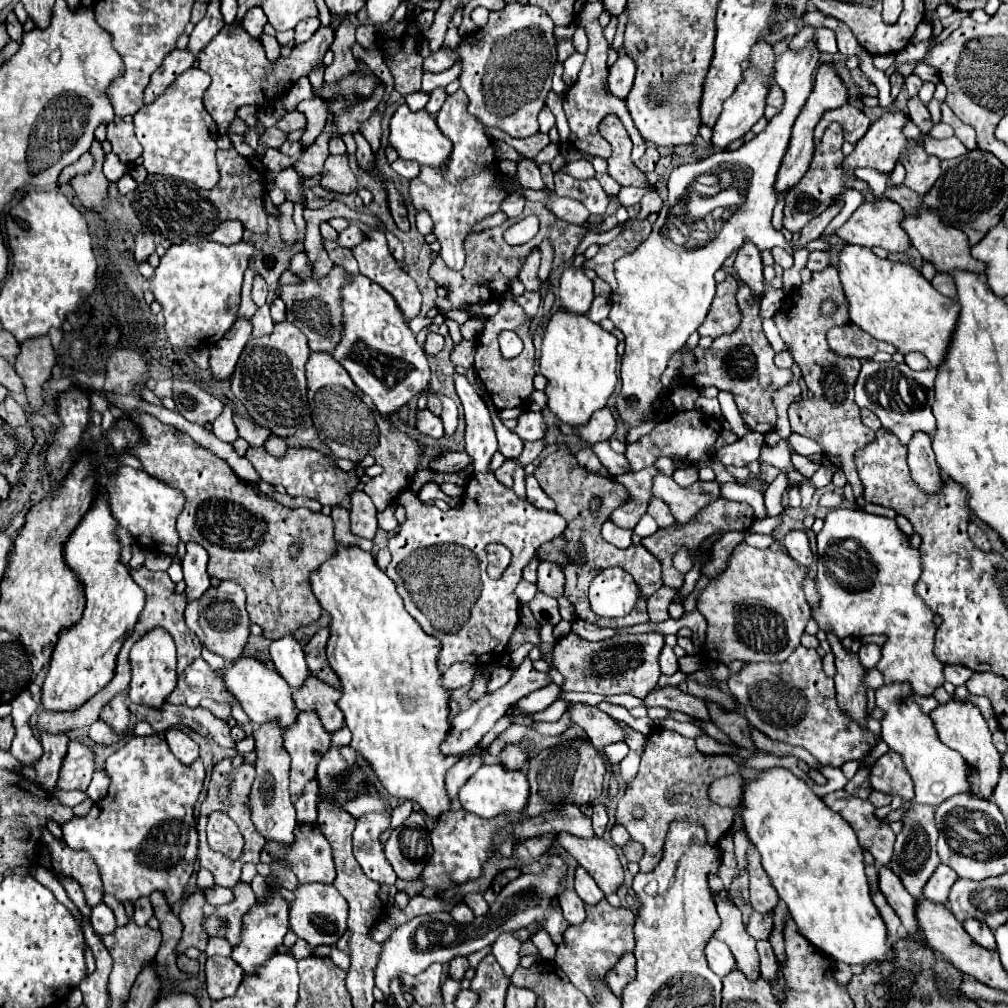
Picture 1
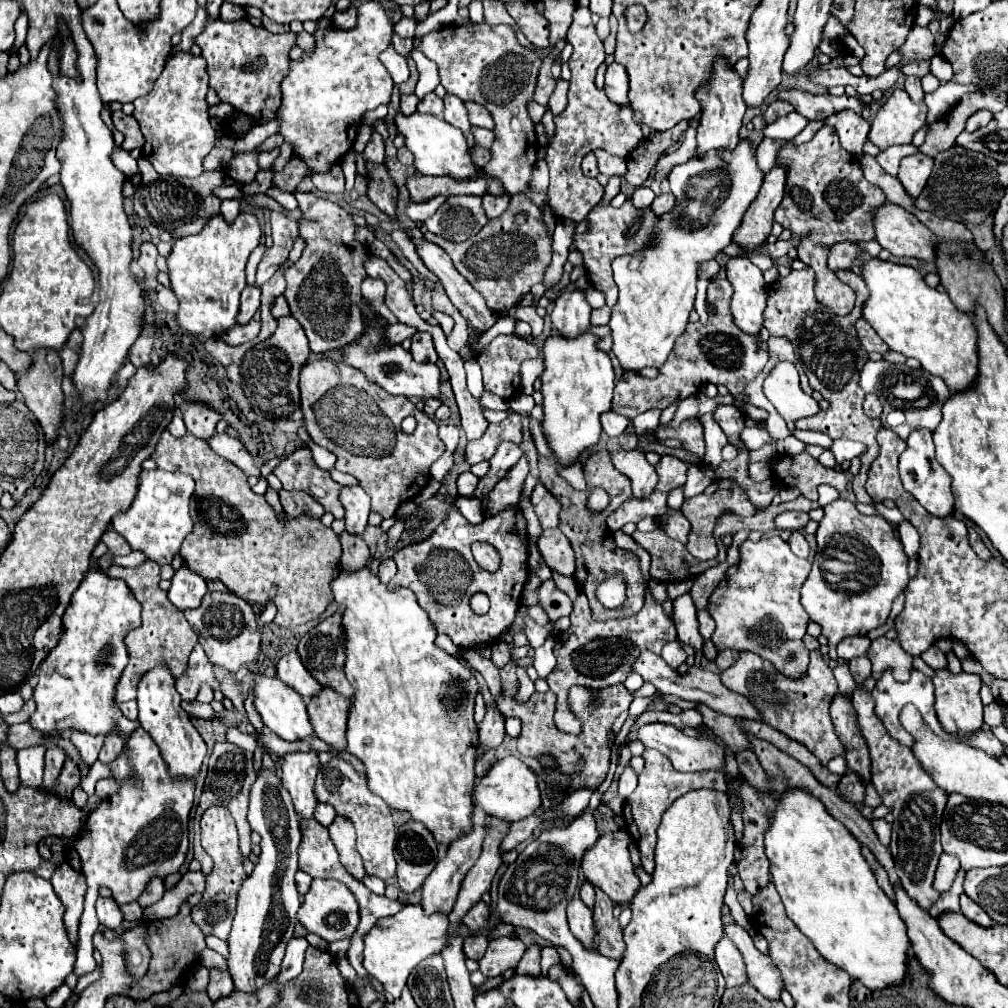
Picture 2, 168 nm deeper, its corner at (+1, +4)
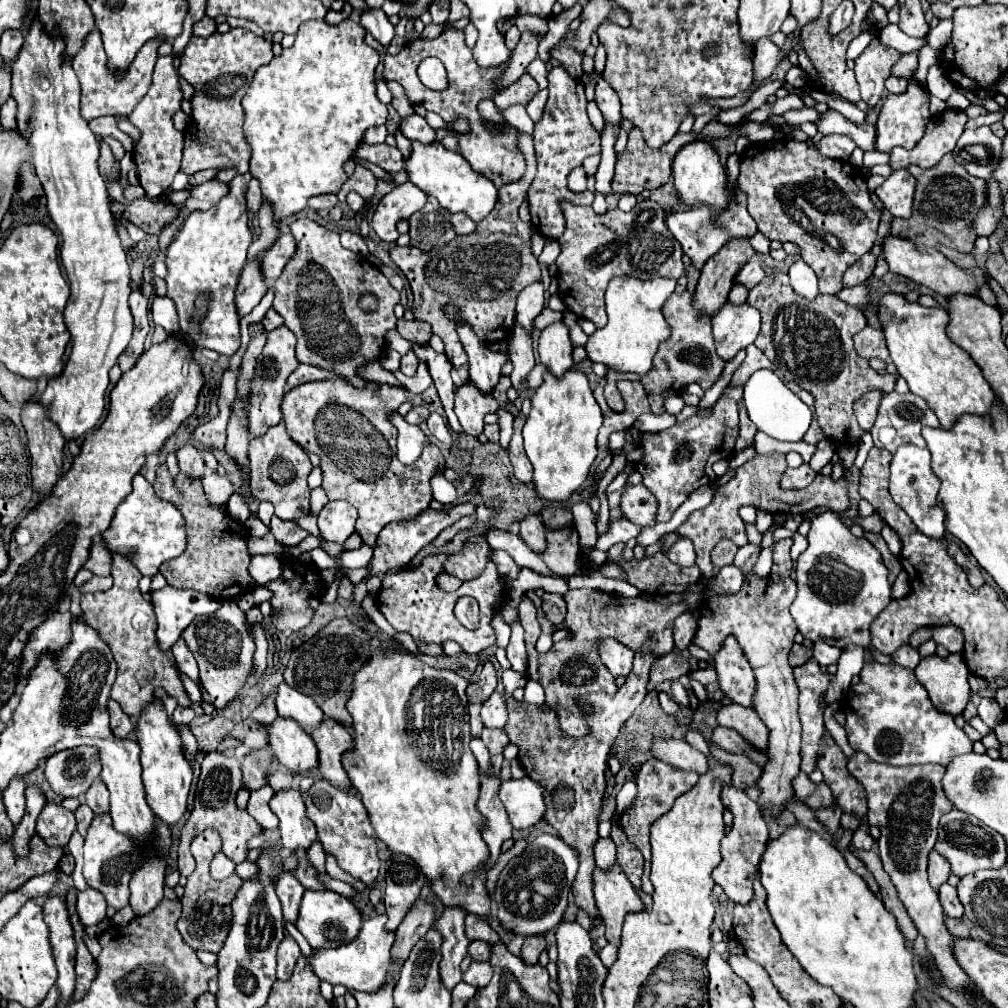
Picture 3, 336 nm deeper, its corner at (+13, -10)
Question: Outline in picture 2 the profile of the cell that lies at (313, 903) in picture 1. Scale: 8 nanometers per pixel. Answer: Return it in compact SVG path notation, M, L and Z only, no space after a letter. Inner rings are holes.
M313 880L309 892L303 896L303 904L297 912L297 918L307 928L307 932L313 932L327 942L335 942L335 940L341 940L341 938L349 938L357 930L359 906L357 906L355 896L341 882Z

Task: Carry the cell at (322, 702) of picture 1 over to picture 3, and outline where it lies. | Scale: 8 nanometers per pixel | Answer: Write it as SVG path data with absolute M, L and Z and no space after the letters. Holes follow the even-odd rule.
M323 720L323 724L319 724L311 736L319 748L321 776L335 784L339 790L349 790L351 782L343 772L341 756L355 746L351 732L347 728L341 728L341 724L335 724L335 720Z

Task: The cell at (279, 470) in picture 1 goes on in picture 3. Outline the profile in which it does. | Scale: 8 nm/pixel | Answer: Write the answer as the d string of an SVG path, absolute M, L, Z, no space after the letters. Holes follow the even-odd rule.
M285 422L271 426L263 436L249 442L249 464L251 464L251 494L263 502L269 500L275 506L275 516L283 520L295 520L309 514L309 488L307 476L313 470L307 452L291 440Z

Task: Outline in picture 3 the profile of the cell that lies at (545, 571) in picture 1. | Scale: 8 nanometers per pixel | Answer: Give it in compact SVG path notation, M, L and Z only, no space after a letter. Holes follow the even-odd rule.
M559 528L547 532L547 552L543 552L545 564L559 576L573 576L579 568L579 534L575 528Z

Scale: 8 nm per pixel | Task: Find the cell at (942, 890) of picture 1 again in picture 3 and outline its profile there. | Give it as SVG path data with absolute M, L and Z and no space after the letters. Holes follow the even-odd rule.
M931 850L929 852L929 880L931 880L931 886L939 888L939 884L947 882L949 874L951 874L951 864L937 850Z

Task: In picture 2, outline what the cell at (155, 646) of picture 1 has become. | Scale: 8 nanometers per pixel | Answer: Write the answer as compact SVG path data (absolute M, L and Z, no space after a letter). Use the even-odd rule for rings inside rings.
M161 664L153 670L145 672L137 684L137 704L139 704L139 722L157 742L163 760L167 762L171 776L197 776L203 758L205 758L205 742L189 720L189 714L181 710L181 696L175 690L175 678L169 666Z

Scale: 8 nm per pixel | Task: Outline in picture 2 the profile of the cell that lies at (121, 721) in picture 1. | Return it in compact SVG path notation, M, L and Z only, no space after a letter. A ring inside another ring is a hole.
M111 730L111 734L105 736L105 742L103 742L103 748L99 752L99 760L109 764L111 760L115 760L115 756L119 754L119 750L123 748L123 738L121 738L121 732L119 730Z

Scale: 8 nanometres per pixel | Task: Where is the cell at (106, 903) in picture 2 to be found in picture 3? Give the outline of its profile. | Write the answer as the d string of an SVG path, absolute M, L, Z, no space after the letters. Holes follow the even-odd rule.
M93 888L77 892L77 914L83 926L97 926L105 918L107 902L103 900L101 892Z

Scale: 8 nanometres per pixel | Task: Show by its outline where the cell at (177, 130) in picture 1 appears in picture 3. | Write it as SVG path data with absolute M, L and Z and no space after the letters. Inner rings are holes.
M163 56L157 60L153 70L153 80L149 92L135 106L129 120L143 132L141 140L135 144L133 158L139 168L139 180L145 194L153 200L163 190L167 190L179 172L181 156L183 156L183 132L173 126L173 114L181 108L183 94L179 90L179 74L173 68L173 56Z

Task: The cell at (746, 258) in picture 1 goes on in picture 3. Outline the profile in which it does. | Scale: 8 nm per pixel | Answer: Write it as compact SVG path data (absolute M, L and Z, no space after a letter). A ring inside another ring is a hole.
M727 302L711 320L713 326L713 338L715 338L715 350L721 360L729 362L735 358L735 354L743 348L747 348L759 334L761 316L757 308L751 308L749 304L735 306Z

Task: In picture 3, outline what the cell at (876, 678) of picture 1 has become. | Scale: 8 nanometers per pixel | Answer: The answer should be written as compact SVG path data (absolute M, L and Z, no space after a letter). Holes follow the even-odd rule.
M855 752L855 756L847 764L847 770L857 782L863 784L867 792L869 804L867 820L871 826L881 828L881 838L877 840L877 844L883 868L891 876L895 888L899 890L899 898L905 904L909 916L913 918L917 930L925 936L927 948L935 960L935 966L943 982L955 990L977 992L977 986L953 956L955 936L947 930L945 926L947 916L943 912L935 888L927 880L927 854L935 846L939 818L953 808L941 784L945 776L945 766L941 764L923 764L907 768L887 766L869 760L869 756L863 756L861 752Z

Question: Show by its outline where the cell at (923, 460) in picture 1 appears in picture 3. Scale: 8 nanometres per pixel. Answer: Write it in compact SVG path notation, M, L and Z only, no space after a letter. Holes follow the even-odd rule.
M899 446L891 460L891 484L889 484L891 498L907 512L907 516L915 522L915 526L929 538L943 538L945 536L945 516L943 510L937 506L937 492L939 492L939 478L931 472L931 454L927 448L917 446Z

